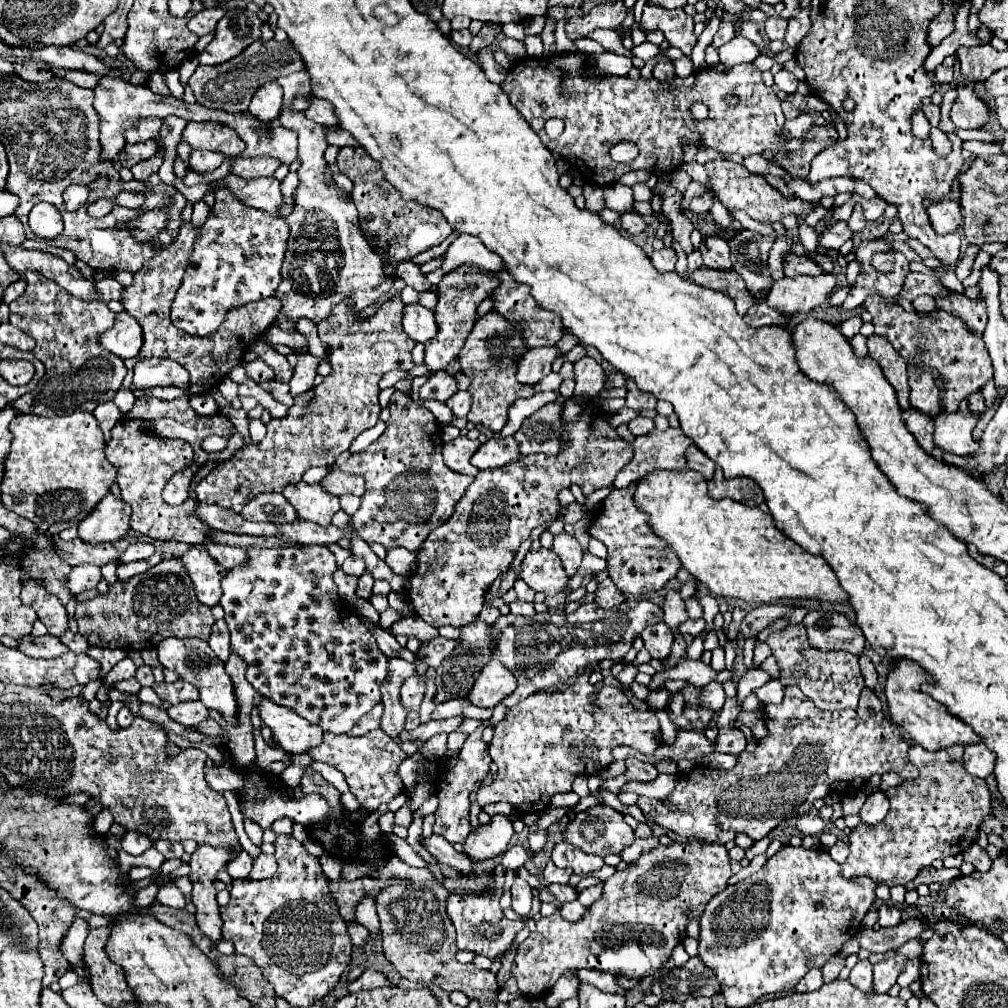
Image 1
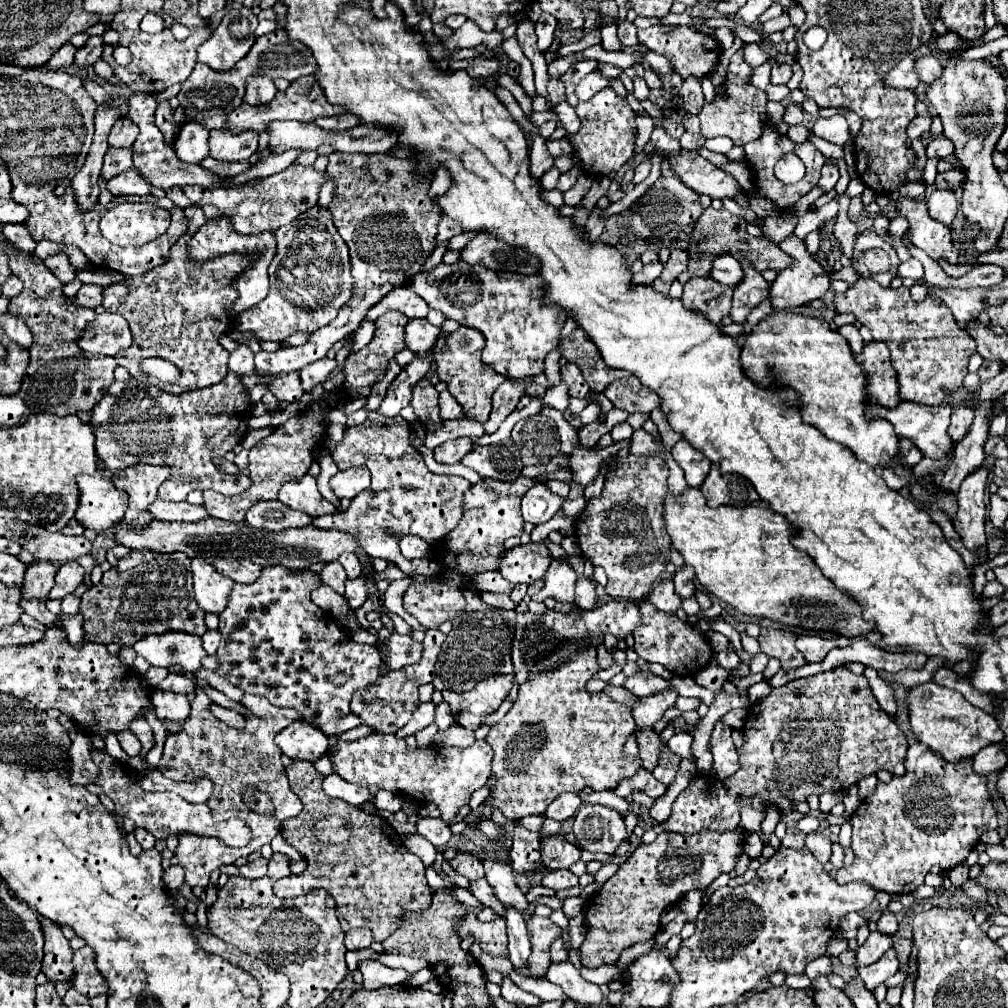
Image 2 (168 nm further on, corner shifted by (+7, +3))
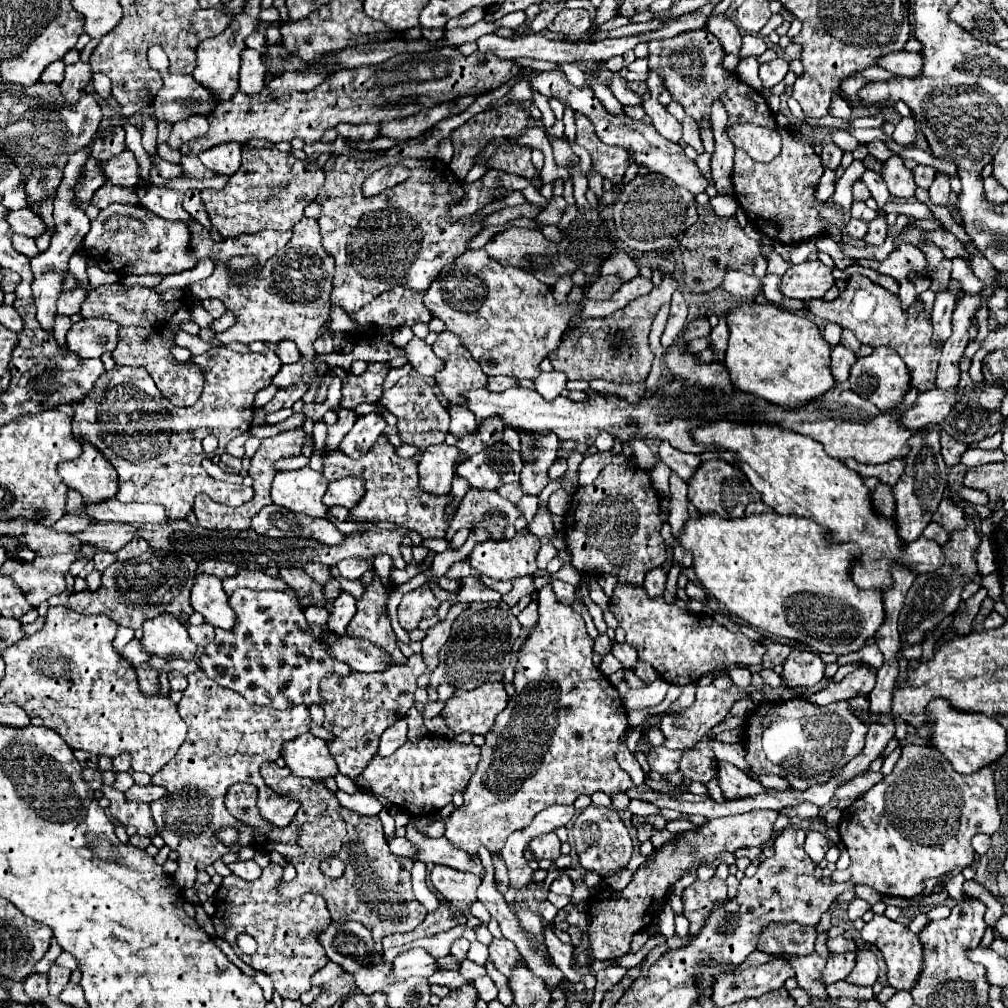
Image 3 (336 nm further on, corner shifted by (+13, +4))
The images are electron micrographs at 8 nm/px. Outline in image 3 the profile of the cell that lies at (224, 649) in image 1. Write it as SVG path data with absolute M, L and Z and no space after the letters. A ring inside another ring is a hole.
M203 623L199 627L189 625L187 631L189 631L193 643L199 645L199 647L205 647L205 645L209 645L215 639L215 627L209 627L209 623Z

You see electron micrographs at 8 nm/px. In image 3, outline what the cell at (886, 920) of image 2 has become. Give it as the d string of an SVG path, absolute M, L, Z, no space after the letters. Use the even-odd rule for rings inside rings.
M873 915L873 919L861 929L861 937L877 945L885 957L887 963L887 975L889 975L889 985L893 985L897 991L899 989L911 989L919 977L921 971L921 943L915 933L911 933L907 927L899 925L897 921L889 919L887 915Z

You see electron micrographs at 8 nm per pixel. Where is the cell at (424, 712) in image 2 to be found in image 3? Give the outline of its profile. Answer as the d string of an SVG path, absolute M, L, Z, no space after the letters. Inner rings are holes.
M399 719L393 727L389 727L379 741L379 755L391 755L397 747L401 747L407 741L407 721Z

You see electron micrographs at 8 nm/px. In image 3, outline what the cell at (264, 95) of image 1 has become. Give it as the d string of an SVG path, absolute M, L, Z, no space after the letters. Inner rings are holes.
M245 49L241 55L239 91L247 95L261 93L265 89L265 71L267 67L261 61L261 53L255 49Z

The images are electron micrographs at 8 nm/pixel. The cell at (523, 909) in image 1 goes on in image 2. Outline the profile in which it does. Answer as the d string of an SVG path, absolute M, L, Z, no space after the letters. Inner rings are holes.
M507 908L507 934L509 934L509 960L515 970L527 968L527 958L531 956L531 942L527 934L525 920L513 908Z

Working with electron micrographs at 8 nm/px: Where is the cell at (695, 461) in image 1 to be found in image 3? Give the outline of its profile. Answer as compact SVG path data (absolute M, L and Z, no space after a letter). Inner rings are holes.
M661 443L659 445L659 459L667 463L673 473L677 473L683 481L689 481L693 477L693 471L701 465L701 455L689 455L683 451L677 451L671 447L671 443Z

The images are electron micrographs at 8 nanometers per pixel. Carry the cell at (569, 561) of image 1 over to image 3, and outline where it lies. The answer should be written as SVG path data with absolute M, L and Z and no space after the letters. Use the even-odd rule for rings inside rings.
M551 583L537 591L537 601L539 621L533 635L519 651L513 681L515 695L485 735L477 771L463 793L465 803L457 807L445 823L445 837L471 855L475 855L481 845L489 851L499 851L513 831L527 827L539 811L553 803L573 805L579 795L593 795L595 791L615 795L633 787L629 773L617 765L615 757L619 737L629 727L627 711L615 687L593 665L593 639L587 635L581 613L571 605L563 605L553 595Z

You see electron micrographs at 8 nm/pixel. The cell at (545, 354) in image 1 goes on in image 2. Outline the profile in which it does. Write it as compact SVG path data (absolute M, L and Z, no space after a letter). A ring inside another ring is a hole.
M533 378L531 380L507 380L495 390L493 410L489 414L489 420L483 424L483 430L487 434L497 432L501 422L515 410L519 398L523 396L523 388L519 388L519 384L529 384L529 382L533 382Z

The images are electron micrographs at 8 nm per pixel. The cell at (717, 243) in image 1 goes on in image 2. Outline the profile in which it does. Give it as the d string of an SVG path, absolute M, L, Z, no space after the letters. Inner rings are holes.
M719 256L713 260L711 278L719 280L721 284L727 284L729 288L735 288L743 280L743 268L733 256Z

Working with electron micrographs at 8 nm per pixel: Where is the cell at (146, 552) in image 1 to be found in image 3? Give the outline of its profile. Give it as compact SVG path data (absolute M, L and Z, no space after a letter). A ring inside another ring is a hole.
M95 553L95 557L93 557L93 563L95 563L95 569L99 569L99 571L103 571L103 569L107 569L111 563L115 563L117 561L117 557L113 555L113 553Z

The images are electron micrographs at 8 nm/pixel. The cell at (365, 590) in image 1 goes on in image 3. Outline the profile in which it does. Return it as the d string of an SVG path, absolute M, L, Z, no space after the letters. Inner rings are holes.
M341 591L341 595L337 597L335 607L333 607L333 611L329 615L329 621L327 621L329 629L335 635L345 635L345 627L351 623L353 615L355 615L355 609L357 609L355 603L357 603L357 599L347 591Z

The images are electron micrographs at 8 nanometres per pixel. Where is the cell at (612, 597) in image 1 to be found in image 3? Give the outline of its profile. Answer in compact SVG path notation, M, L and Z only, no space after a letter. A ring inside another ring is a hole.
M553 581L551 585L553 585L555 595L557 595L563 603L573 605L573 601L575 601L575 587L573 587L573 585L569 585L569 583L565 583L565 581Z

